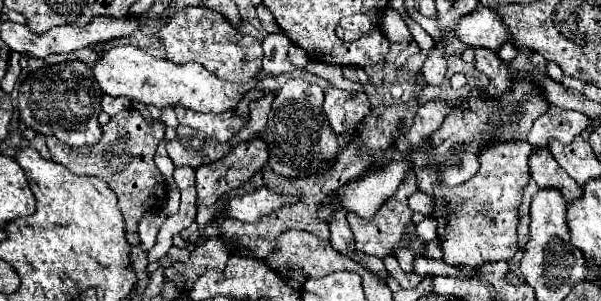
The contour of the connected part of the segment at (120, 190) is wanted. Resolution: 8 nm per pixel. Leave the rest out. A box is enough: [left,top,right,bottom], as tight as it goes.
[45,109,167,247]

